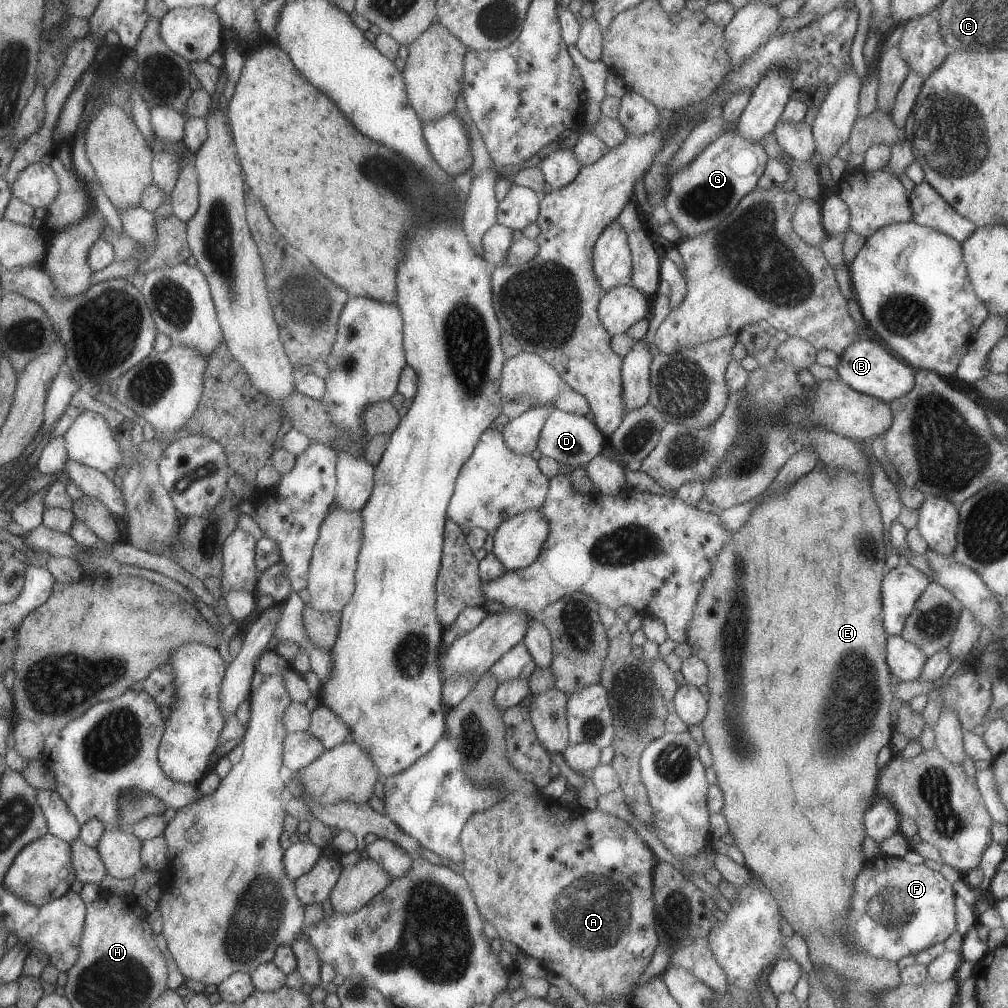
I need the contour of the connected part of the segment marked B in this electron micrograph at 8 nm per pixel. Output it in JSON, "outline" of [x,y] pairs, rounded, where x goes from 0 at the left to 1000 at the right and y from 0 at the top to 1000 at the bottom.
{"outline":[[[860,335],[841,342],[831,353],[829,369],[831,375],[845,387],[874,397],[880,401],[901,391],[907,383],[907,369],[903,363],[894,361],[880,349]]]}

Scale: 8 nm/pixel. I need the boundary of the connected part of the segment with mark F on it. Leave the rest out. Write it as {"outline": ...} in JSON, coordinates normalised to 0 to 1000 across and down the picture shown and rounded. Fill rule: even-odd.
{"outline":[[[872,849],[859,853],[856,862],[847,874],[847,887],[843,894],[843,905],[836,913],[835,930],[845,939],[854,941],[867,950],[890,954],[892,950],[906,947],[925,938],[936,936],[948,923],[946,896],[948,888],[944,877],[934,867],[915,858],[904,858],[896,852]]]}

